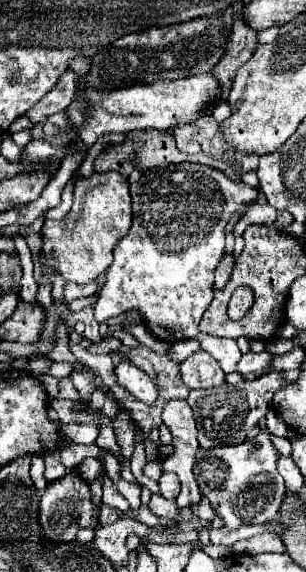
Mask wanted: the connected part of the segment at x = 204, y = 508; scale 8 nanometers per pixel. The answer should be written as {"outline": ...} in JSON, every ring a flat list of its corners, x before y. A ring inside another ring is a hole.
{"outline":[[202,499,198,505,194,505,192,511,194,511,194,515,200,517,200,519,208,519,208,521,212,521,212,519,216,517,214,509,210,507,210,503,206,503,206,499]]}

